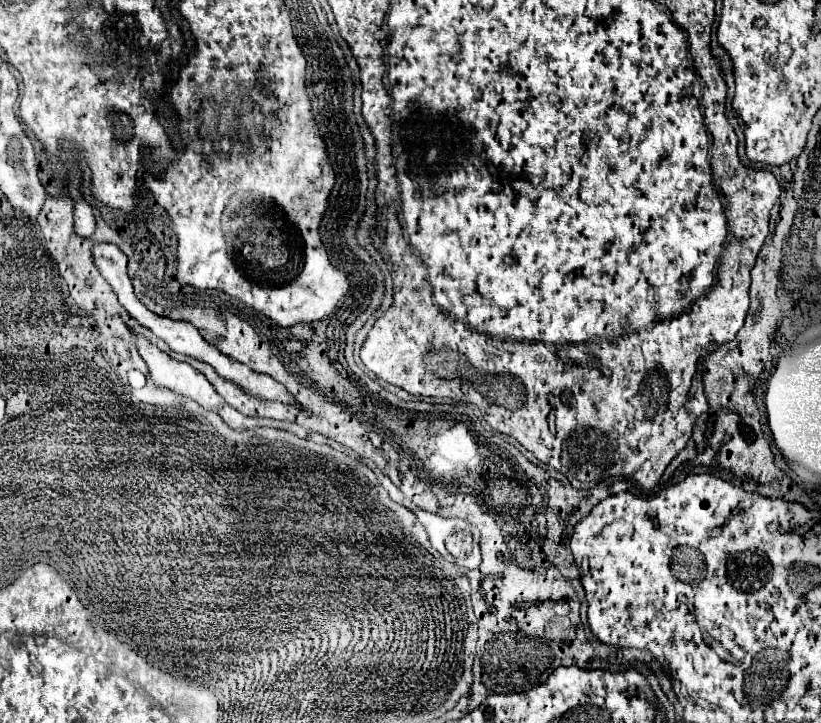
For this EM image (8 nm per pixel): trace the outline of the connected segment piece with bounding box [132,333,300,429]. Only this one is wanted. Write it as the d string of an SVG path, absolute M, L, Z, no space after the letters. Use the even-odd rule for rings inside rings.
M132 333L132 339L134 339L136 347L138 347L140 357L142 357L144 363L148 365L150 377L152 377L152 381L154 381L156 387L170 389L170 391L174 391L174 393L178 393L178 395L190 397L192 401L196 401L198 405L202 405L202 407L208 409L208 411L216 411L216 413L224 419L224 423L228 423L230 427L256 427L256 425L270 425L270 427L280 427L280 429L300 427L300 425L294 425L294 423L288 423L288 421L274 421L274 419L262 419L262 417L248 417L248 415L242 415L240 411L232 409L232 407L230 407L230 405L228 405L228 403L216 393L216 389L208 383L208 379L206 379L200 371L196 371L192 365L188 365L188 363L180 363L180 361L168 357L168 355L166 355L164 351L160 351L154 343L150 343L144 335Z

